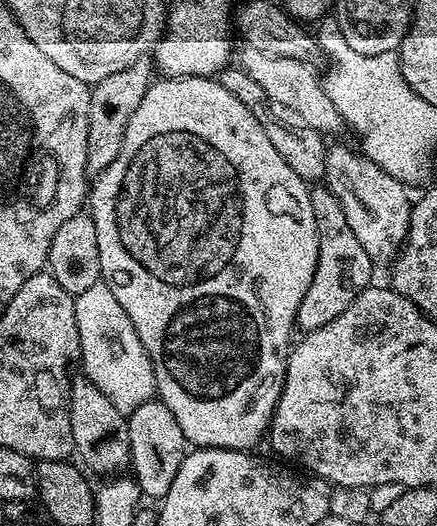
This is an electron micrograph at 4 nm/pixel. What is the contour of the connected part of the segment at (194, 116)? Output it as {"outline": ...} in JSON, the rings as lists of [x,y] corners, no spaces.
{"outline":[[[209,77],[155,80],[132,115],[130,125],[163,125],[163,129],[139,144],[138,153],[132,159],[123,181],[122,194],[117,202],[119,233],[126,252],[133,260],[125,272],[134,281],[127,285],[111,284],[110,290],[132,319],[132,327],[136,327],[136,335],[140,335],[140,343],[154,365],[157,396],[166,404],[168,411],[176,415],[176,423],[180,423],[180,431],[184,431],[187,442],[191,446],[207,449],[253,450],[253,445],[261,437],[263,440],[269,430],[274,408],[282,397],[282,388],[286,385],[286,359],[292,348],[290,332],[296,329],[298,308],[317,267],[317,229],[307,182],[298,178],[292,167],[281,158],[264,125],[252,111],[236,95]]]}

